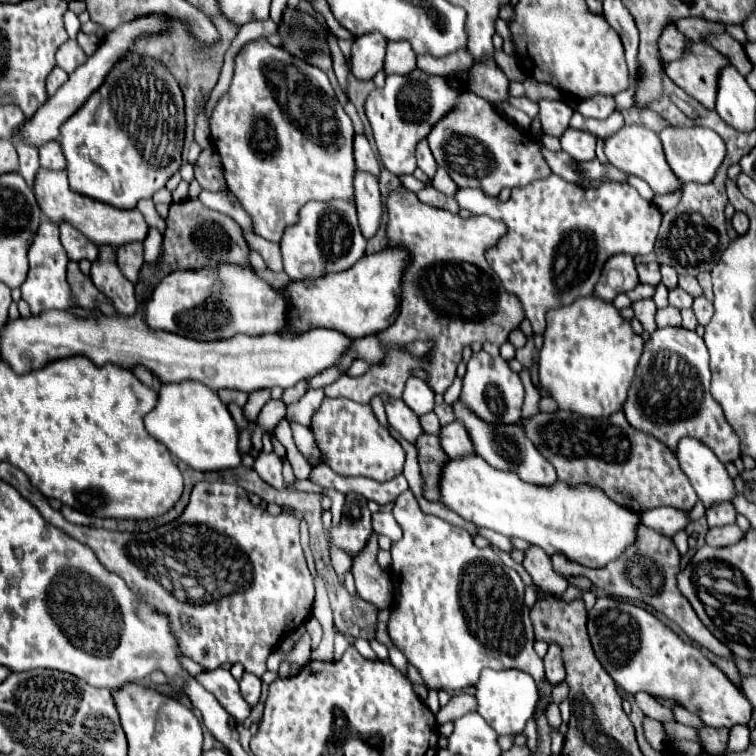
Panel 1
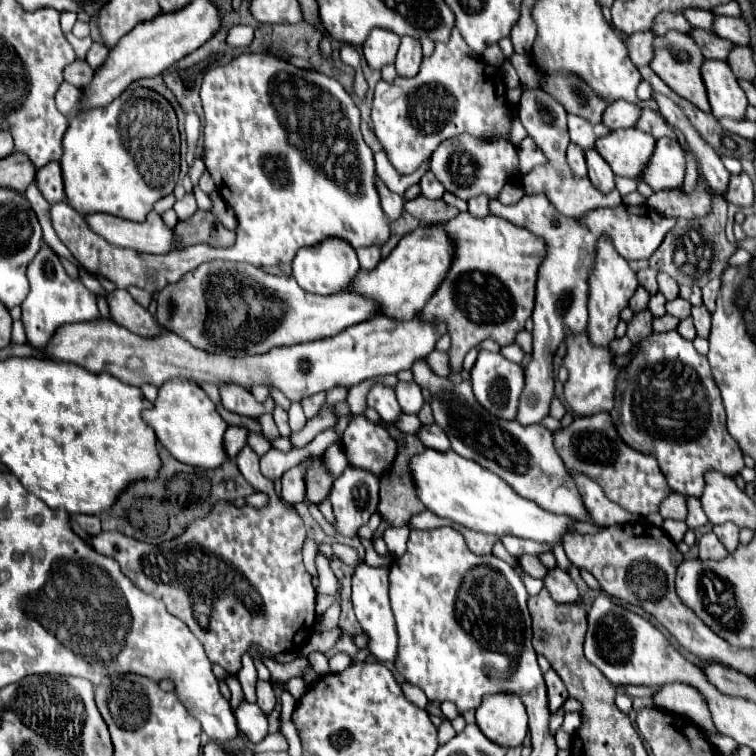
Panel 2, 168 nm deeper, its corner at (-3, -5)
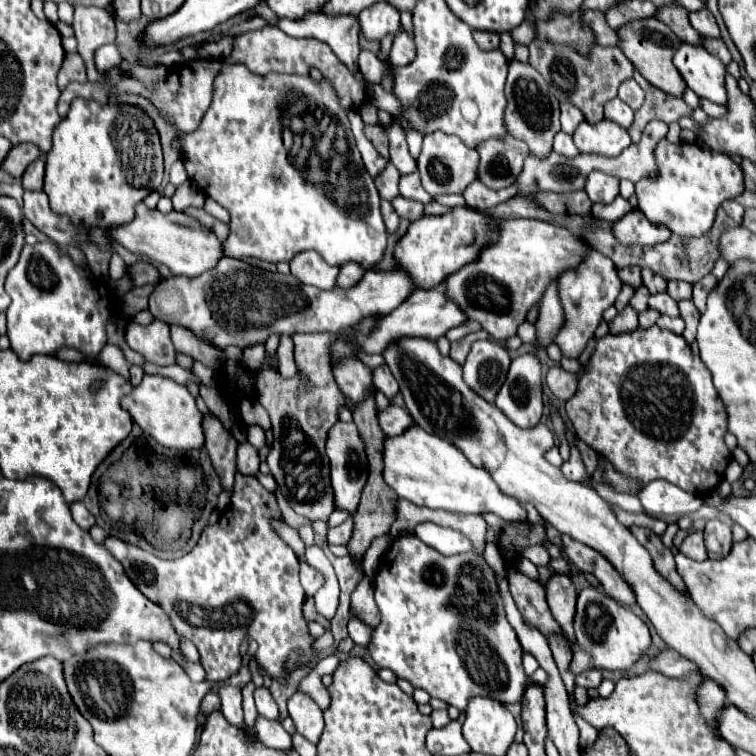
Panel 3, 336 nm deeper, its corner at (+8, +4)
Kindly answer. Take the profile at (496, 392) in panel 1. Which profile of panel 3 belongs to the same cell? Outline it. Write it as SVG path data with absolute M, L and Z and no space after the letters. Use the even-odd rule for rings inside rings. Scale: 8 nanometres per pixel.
M476 341L464 363L464 381L488 403L494 401L510 367L508 349L496 341Z

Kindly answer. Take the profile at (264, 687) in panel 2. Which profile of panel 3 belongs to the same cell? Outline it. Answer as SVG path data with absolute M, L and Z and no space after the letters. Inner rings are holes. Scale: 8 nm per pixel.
M260 687L254 691L254 701L256 701L256 709L262 717L278 719L278 705L266 687Z

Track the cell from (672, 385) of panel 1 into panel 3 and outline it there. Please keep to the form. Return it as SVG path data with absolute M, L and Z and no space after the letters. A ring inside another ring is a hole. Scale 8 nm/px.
M652 325L648 329L636 329L630 333L620 333L620 335L606 335L606 337L596 341L596 349L594 349L592 357L588 359L588 363L582 365L578 375L580 375L578 377L578 389L576 389L574 397L570 401L566 401L568 419L572 421L576 435L586 445L590 445L594 451L604 453L604 457L608 457L608 461L614 465L614 469L618 473L622 473L624 477L628 477L632 481L640 481L642 485L648 485L650 481L656 481L656 479L664 479L664 481L670 481L672 485L692 493L692 495L698 495L698 497L708 497L712 493L712 489L716 489L716 485L720 485L720 481L724 479L724 469L732 459L732 453L728 451L728 447L724 443L724 433L728 431L728 413L726 413L726 407L720 401L720 397L712 385L710 371L700 361L700 357L690 351L684 337L680 337L672 331L660 329L658 325Z

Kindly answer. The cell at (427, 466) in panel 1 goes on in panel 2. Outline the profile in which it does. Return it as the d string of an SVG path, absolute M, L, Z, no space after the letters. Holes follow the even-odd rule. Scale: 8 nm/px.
M415 434L407 436L407 444L399 448L389 476L381 478L381 502L377 510L391 526L405 526L411 516L425 510L409 470L411 458L423 450L427 448L419 438L415 438Z

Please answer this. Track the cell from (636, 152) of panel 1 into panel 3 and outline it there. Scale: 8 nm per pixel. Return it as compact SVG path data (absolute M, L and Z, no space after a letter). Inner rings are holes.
M602 119L600 123L582 121L574 131L574 143L580 153L616 157L630 145L630 137L624 127L608 119Z

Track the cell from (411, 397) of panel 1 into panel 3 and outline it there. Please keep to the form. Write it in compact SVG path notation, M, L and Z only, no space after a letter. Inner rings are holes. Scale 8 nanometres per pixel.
M380 365L372 371L372 383L378 391L382 391L388 399L394 397L398 393L398 385L396 385L396 379L392 377L390 369L386 365Z

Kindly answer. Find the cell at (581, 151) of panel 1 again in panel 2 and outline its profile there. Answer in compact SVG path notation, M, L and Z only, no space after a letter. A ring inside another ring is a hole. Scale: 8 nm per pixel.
M595 148L585 150L585 160L587 160L587 168L589 168L589 180L599 186L601 190L613 190L615 188L615 174L611 170L611 166L599 156L599 152L595 152Z

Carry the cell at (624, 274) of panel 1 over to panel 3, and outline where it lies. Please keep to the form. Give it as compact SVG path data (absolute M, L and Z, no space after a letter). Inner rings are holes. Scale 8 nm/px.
M588 247L588 257L586 261L582 261L582 265L578 265L576 271L570 269L558 279L558 297L564 309L564 323L560 327L560 333L552 341L560 347L564 357L576 359L584 351L588 339L594 337L594 331L602 321L602 313L614 305L620 289L622 283L618 279L616 267L594 247Z

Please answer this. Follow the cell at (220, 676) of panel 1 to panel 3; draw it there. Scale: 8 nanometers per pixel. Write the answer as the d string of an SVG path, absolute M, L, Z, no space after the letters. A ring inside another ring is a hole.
M258 717L256 721L256 733L264 745L280 751L290 751L292 749L292 737L284 731L280 721L268 721L264 717Z

